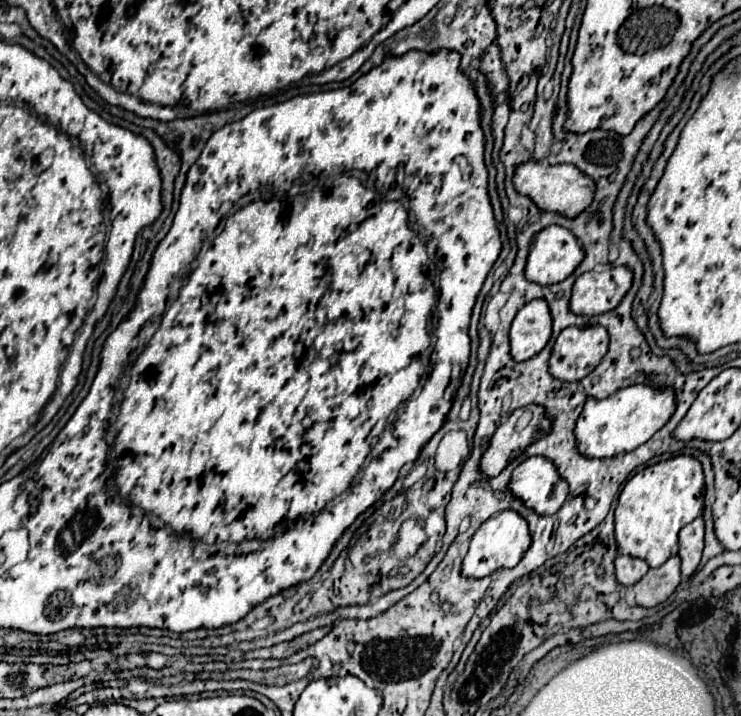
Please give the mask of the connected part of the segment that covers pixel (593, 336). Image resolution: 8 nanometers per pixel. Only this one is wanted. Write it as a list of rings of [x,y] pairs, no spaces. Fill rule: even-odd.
[[[602,325],[564,329],[550,355],[550,373],[560,381],[580,381],[608,351],[608,333]]]

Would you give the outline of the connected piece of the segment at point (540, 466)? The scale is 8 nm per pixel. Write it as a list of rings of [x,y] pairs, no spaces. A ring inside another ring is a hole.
[[[528,457],[510,479],[512,493],[538,515],[554,515],[568,497],[568,483],[546,457]]]

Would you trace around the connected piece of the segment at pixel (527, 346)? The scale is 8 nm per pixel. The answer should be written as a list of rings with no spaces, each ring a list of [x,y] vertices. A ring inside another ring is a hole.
[[[544,299],[526,303],[510,327],[510,355],[514,361],[528,361],[544,349],[552,335],[552,317]]]

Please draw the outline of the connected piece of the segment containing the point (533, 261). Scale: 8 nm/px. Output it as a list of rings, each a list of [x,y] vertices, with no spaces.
[[[550,225],[542,229],[532,243],[526,279],[538,285],[554,285],[572,275],[584,259],[584,249],[578,239],[564,227]]]

